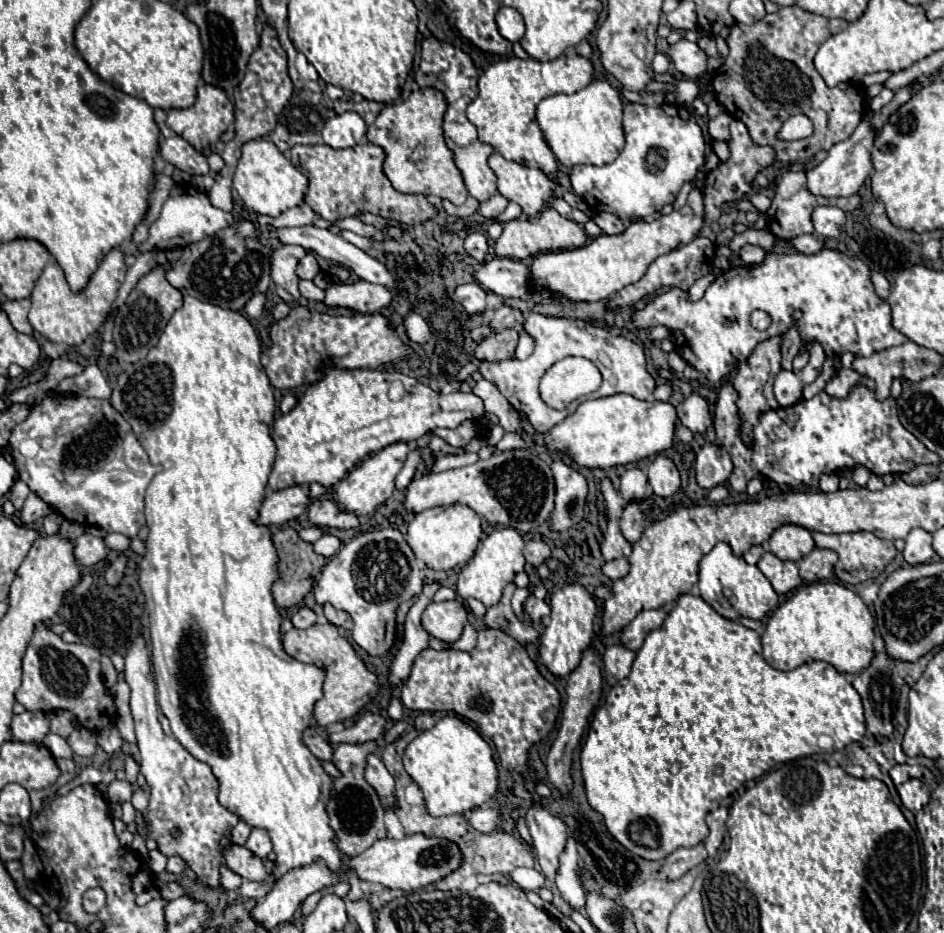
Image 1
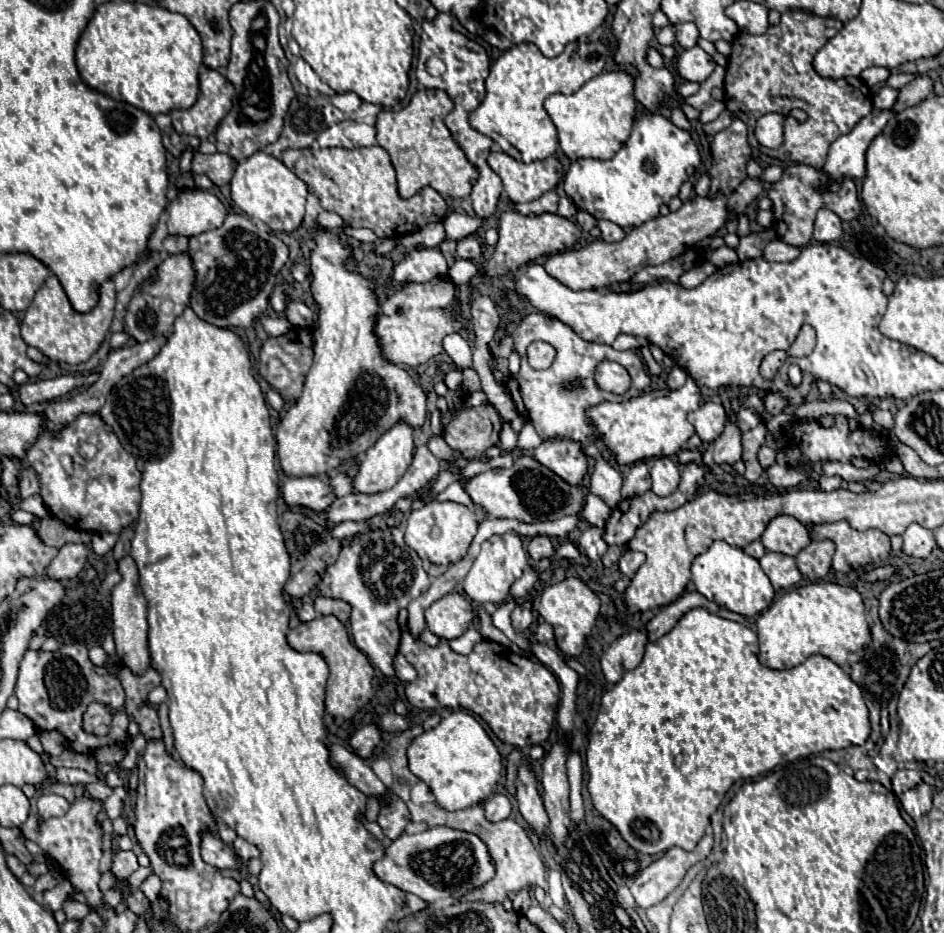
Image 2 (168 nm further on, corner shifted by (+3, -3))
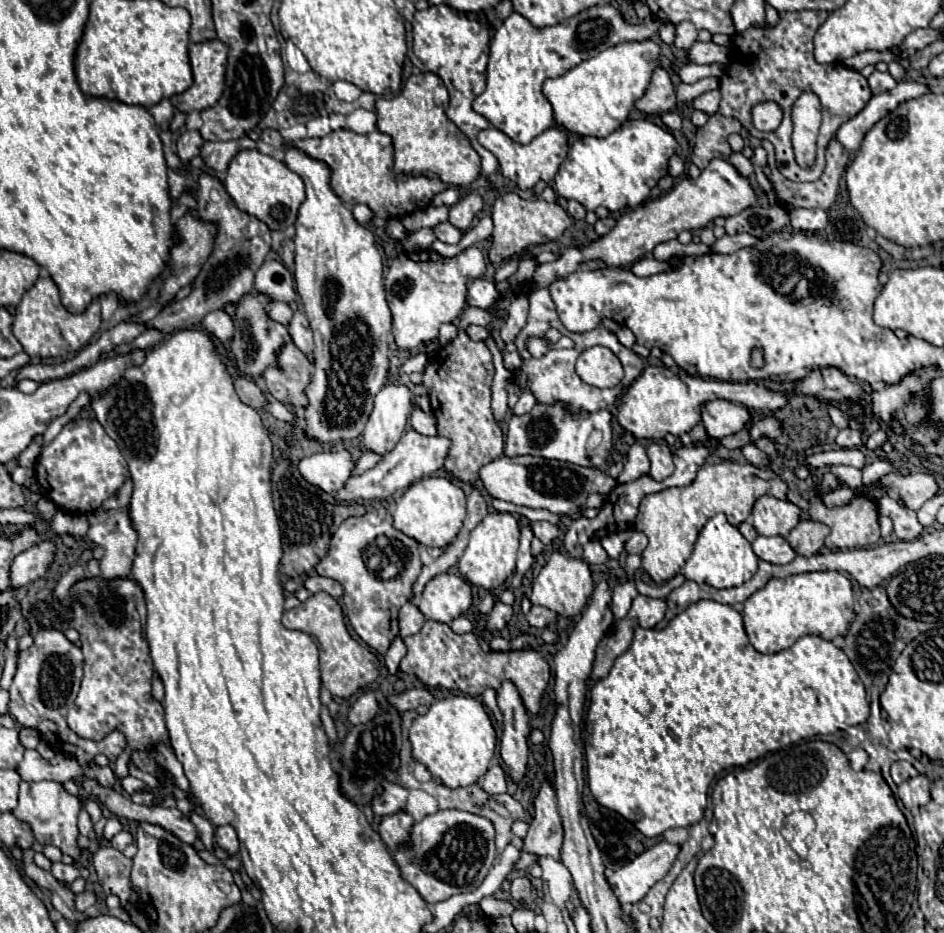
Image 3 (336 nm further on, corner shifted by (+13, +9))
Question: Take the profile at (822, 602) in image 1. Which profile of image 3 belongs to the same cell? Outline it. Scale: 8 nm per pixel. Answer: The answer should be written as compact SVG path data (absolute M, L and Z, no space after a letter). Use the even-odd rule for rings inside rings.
M808 572L790 578L772 578L744 604L744 628L750 644L760 654L782 652L802 636L818 636L824 640L846 636L854 616L852 584L840 572Z

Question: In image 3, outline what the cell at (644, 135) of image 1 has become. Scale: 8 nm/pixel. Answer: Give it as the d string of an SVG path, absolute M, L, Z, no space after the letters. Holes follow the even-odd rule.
M646 118L626 120L606 138L584 136L570 146L554 178L556 192L566 200L584 204L586 210L596 210L598 206L610 212L636 208L650 196L658 180L668 174L668 160L674 154L680 156L682 148L668 128Z

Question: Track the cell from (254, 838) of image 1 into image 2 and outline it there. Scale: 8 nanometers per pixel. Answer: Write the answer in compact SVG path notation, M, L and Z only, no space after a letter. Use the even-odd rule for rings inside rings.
M236 838L236 840L232 842L232 848L236 850L236 854L238 854L244 862L246 862L246 860L250 860L250 858L258 858L258 856L260 856L258 848L256 848L254 844L246 842L244 838Z

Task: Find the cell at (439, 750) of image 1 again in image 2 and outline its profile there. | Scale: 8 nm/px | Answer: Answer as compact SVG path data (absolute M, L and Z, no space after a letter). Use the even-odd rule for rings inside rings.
M452 712L442 722L416 736L408 748L410 770L430 786L444 810L464 810L486 800L502 776L502 756L484 726L468 712Z

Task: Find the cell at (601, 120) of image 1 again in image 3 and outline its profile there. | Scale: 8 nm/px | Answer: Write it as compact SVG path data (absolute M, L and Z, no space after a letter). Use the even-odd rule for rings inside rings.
M652 40L622 42L578 64L564 76L546 80L542 92L552 104L556 124L566 132L574 132L580 136L610 136L614 130L622 126L622 122L634 108L634 102L644 94L652 70L658 64L658 54L660 46Z

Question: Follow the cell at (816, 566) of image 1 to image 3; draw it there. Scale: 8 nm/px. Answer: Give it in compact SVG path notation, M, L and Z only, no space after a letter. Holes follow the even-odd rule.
M802 520L788 536L788 544L800 556L814 556L824 546L824 538L830 534L830 528L822 522Z

